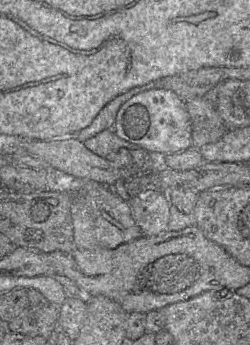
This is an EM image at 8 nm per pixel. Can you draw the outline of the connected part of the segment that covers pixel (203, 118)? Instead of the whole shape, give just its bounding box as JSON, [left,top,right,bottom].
[185,97,227,147]

